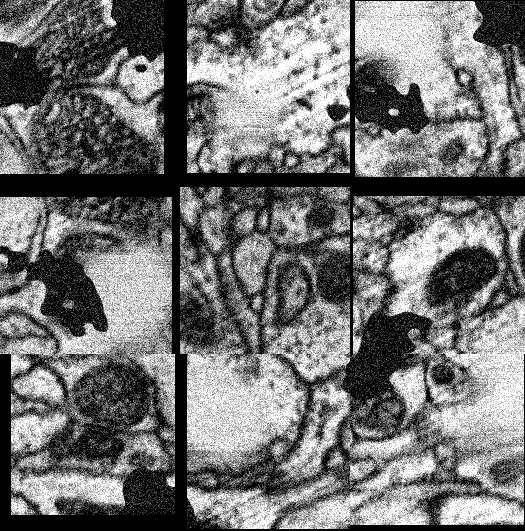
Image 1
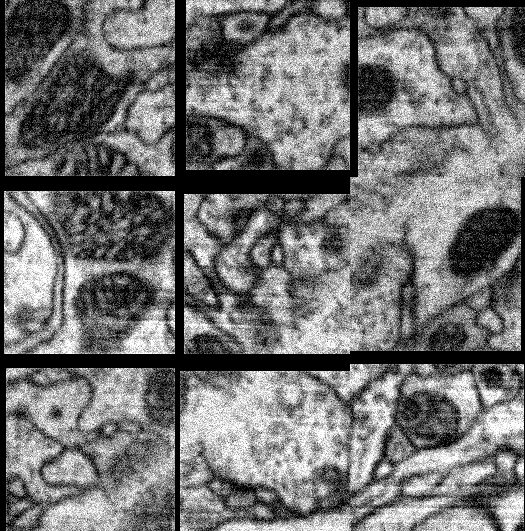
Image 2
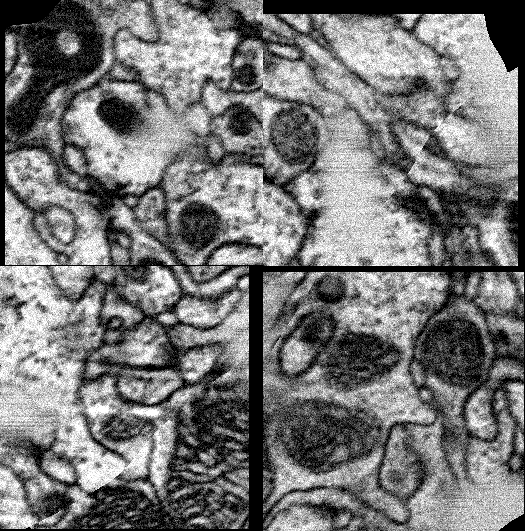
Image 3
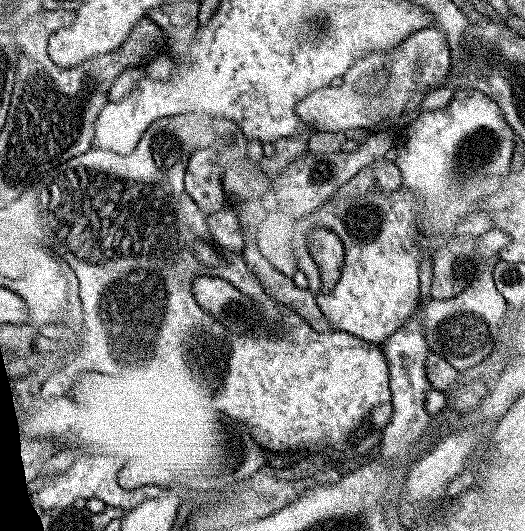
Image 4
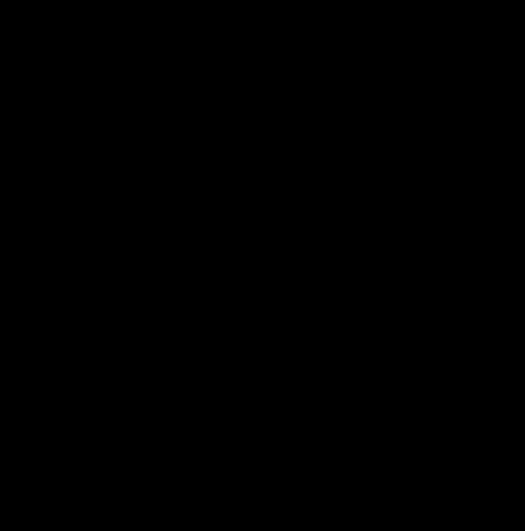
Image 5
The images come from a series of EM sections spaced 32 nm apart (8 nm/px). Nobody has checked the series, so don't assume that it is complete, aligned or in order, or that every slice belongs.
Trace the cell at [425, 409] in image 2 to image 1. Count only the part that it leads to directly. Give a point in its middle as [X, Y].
[380, 403]

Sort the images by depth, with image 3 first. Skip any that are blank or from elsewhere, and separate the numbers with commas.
3, 4, 1, 2

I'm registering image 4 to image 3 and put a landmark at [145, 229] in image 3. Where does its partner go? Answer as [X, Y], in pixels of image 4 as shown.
[361, 167]

